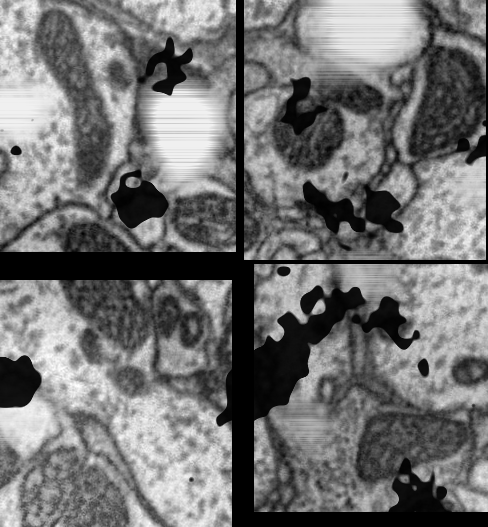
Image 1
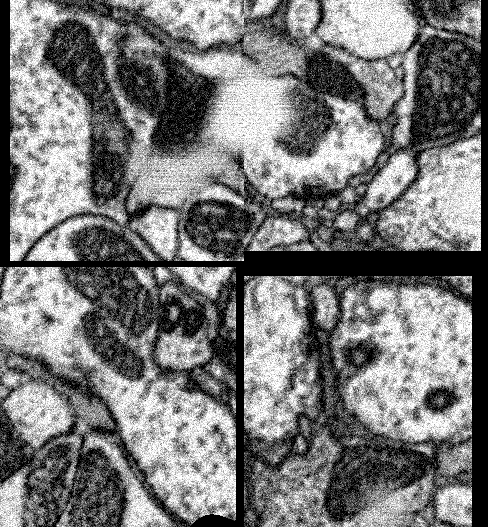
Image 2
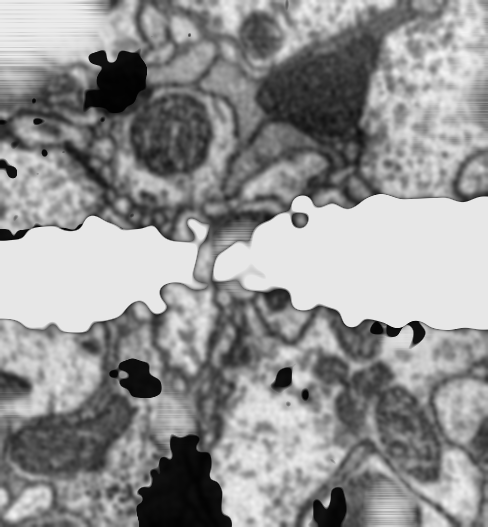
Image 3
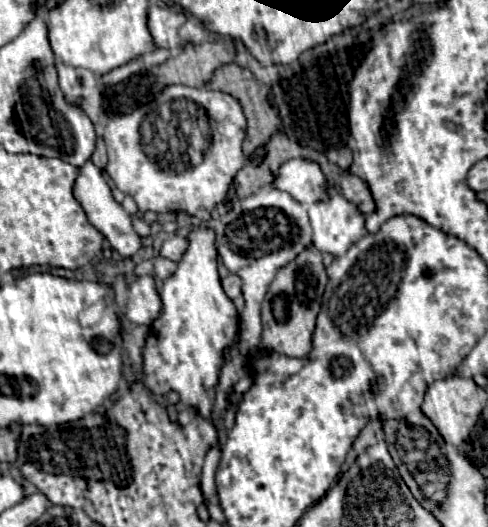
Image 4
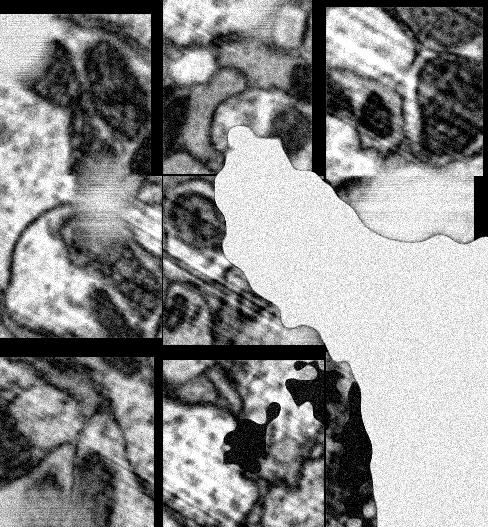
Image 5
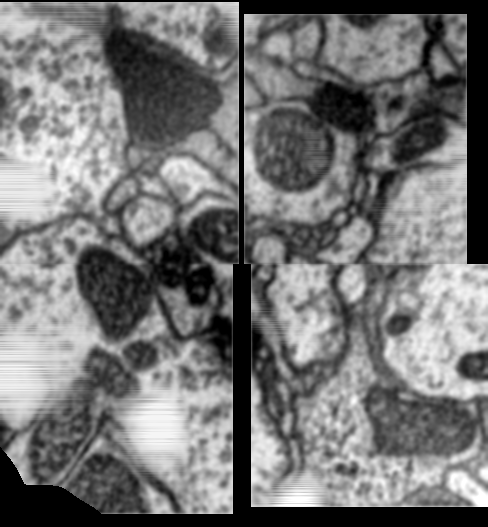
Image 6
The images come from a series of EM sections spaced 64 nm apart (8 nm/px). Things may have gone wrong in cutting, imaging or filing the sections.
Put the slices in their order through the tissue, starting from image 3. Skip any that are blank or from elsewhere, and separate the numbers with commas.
3, 6, 4, 1, 2, 5

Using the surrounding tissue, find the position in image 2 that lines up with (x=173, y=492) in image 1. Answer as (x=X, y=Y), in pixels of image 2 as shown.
(x=178, y=479)

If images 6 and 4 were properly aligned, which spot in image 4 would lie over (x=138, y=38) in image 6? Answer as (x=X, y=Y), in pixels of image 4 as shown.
(x=343, y=36)

